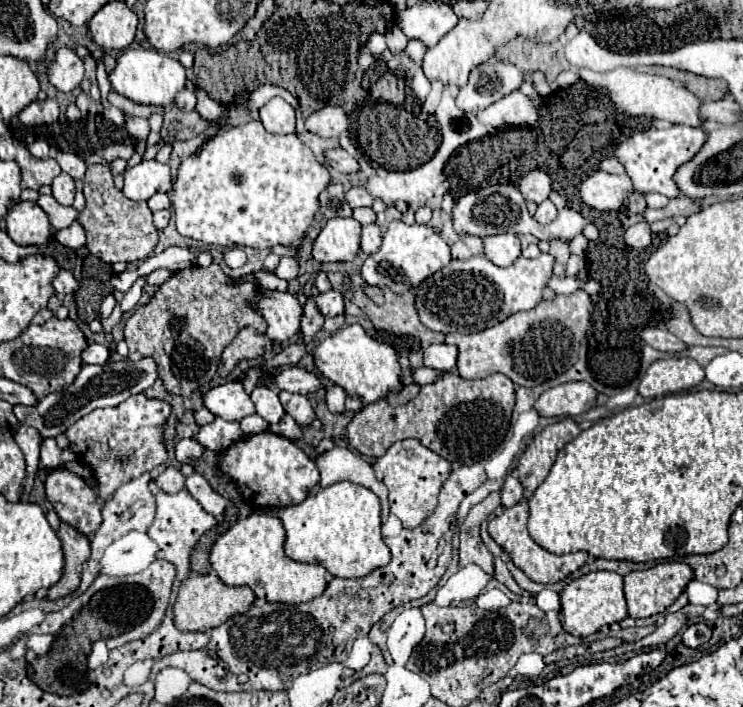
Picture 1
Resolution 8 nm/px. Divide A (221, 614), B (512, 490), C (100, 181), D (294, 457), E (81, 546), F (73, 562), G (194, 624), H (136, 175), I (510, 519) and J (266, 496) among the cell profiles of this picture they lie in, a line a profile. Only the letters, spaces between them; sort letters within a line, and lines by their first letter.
A G
B
C
D J
E F
H
I

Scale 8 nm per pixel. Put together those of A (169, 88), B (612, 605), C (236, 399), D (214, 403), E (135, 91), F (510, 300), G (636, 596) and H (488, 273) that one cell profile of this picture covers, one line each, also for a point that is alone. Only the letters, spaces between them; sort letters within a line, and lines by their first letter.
A E
B
C D
F H
G

